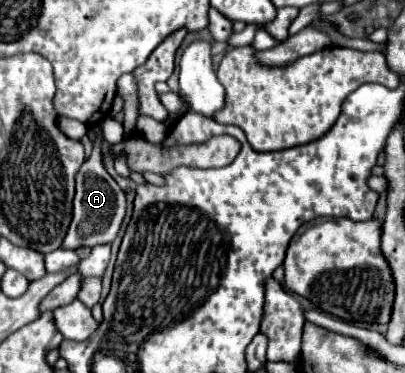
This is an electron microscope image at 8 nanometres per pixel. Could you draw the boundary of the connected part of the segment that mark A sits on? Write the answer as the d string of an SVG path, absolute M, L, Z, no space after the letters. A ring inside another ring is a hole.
M96 125L94 131L98 133L98 139L94 141L94 151L84 161L84 165L80 167L80 173L76 173L74 217L72 217L68 235L64 237L64 243L62 243L62 247L66 247L66 249L112 243L114 237L118 235L118 229L120 229L124 213L126 213L126 195L102 165L102 147L100 147L102 131L100 131L100 125Z

